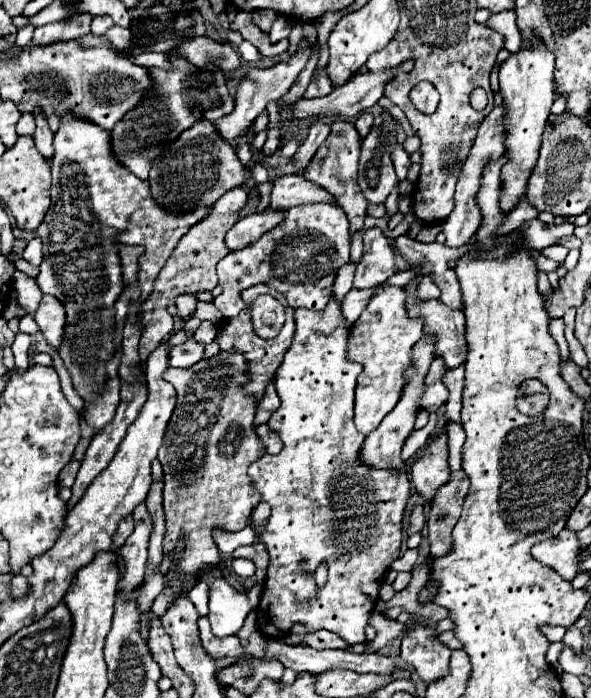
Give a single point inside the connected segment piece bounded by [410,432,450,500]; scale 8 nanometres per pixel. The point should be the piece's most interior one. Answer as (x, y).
(431, 468)

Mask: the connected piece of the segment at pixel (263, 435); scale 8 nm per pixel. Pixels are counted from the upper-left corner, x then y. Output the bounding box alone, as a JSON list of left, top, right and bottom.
[258,424,282,454]

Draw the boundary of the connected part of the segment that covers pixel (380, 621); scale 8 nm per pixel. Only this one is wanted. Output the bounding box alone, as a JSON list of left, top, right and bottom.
[366,610,408,652]

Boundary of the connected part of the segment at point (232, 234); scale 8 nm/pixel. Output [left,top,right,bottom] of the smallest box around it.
[226,208,284,250]

